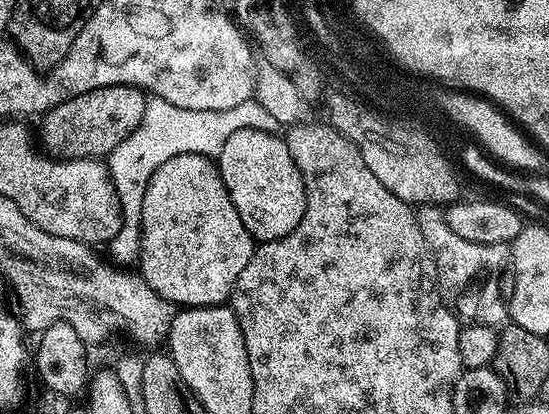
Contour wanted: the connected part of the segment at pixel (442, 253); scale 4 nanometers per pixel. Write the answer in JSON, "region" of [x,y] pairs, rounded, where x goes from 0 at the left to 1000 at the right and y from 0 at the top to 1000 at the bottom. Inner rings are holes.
{"region":[[[796,498],[761,500],[760,524],[767,570],[774,570],[774,589],[781,589],[785,614],[792,621],[800,698],[825,732],[831,761],[852,780],[874,778],[885,787],[914,790],[925,775],[927,739],[918,713],[916,720],[909,713],[909,659],[916,650],[922,655],[927,643],[925,589],[856,587],[854,580],[840,580],[818,551],[809,510]]]}

